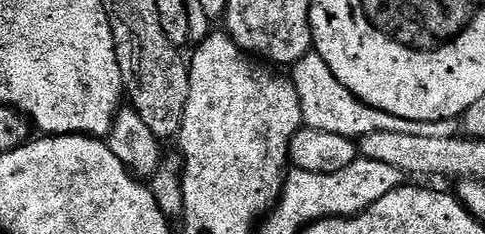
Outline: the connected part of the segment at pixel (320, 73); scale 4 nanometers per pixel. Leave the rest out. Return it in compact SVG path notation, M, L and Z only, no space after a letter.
M309 52L306 57L296 62L291 67L290 77L298 92L299 102L302 104L303 125L318 131L331 132L353 140L364 138L372 132L399 132L409 133L410 136L438 136L439 138L457 137L458 126L453 120L407 120L365 104L345 85L342 85L320 54L315 52Z

